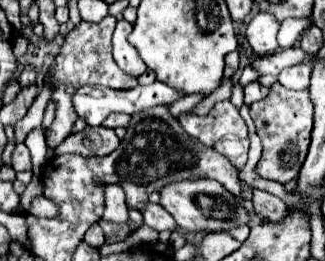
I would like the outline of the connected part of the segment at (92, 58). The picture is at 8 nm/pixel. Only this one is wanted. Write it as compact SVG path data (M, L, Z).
M105 17L101 23L89 23L89 21L81 21L67 37L65 43L57 55L57 65L55 65L55 75L53 75L53 83L55 83L55 91L53 91L53 101L57 103L57 117L51 123L51 127L47 129L47 145L49 147L57 147L73 129L73 125L78 118L72 99L75 91L83 85L105 85L111 89L131 89L137 85L137 79L123 73L113 57L111 57L111 35L115 31L115 17Z

